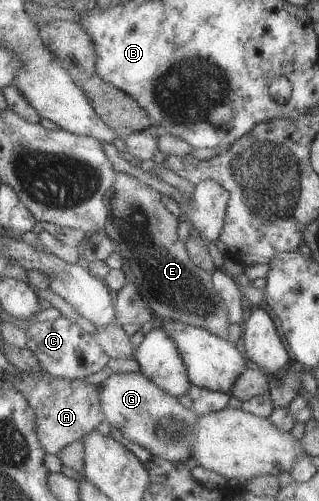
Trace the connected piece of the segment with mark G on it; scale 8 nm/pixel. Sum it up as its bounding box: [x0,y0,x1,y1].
[101,372,198,463]

